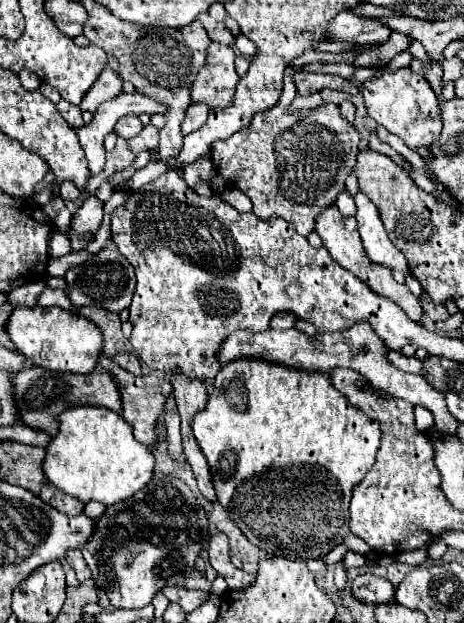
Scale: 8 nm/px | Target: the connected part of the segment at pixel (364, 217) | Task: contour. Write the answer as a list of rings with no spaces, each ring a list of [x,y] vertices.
[[[357,191],[357,195],[355,195],[355,203],[357,203],[355,217],[359,223],[359,233],[361,233],[361,241],[363,241],[367,257],[373,263],[383,263],[391,269],[409,273],[405,257],[399,253],[399,249],[395,249],[395,245],[387,237],[385,225],[379,217],[379,211],[375,209],[375,203],[371,199],[367,199],[361,191]]]

